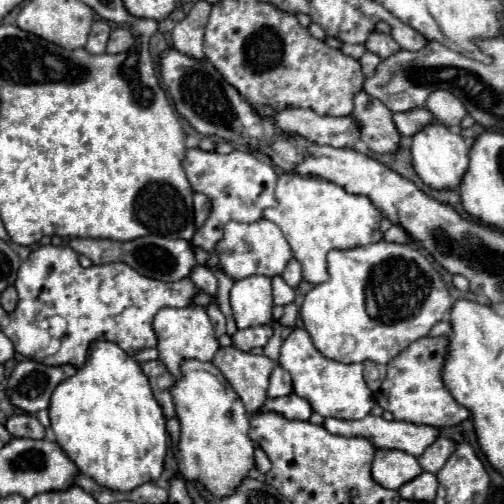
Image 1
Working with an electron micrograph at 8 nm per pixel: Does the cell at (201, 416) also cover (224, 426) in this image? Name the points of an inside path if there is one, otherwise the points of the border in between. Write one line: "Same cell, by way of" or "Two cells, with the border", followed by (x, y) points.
Same cell, by way of (211, 426)

